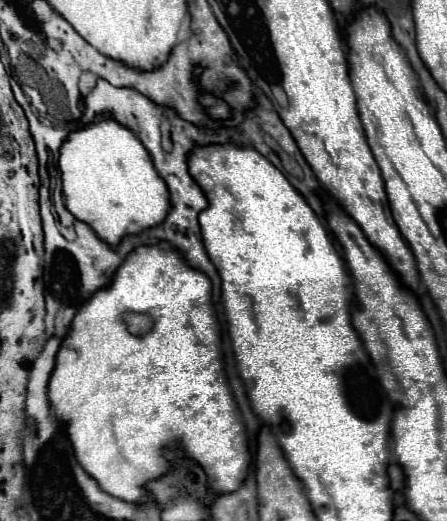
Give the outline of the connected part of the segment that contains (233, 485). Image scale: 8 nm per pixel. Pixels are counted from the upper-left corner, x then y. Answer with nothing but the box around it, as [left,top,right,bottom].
[48,243,250,501]

